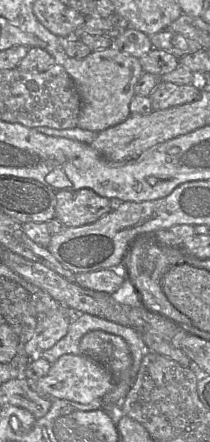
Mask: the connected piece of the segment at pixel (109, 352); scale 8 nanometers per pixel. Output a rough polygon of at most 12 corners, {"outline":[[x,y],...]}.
{"outline":[[85,334],[80,354],[109,369],[114,386],[101,400],[120,405],[135,380],[120,336]]}

